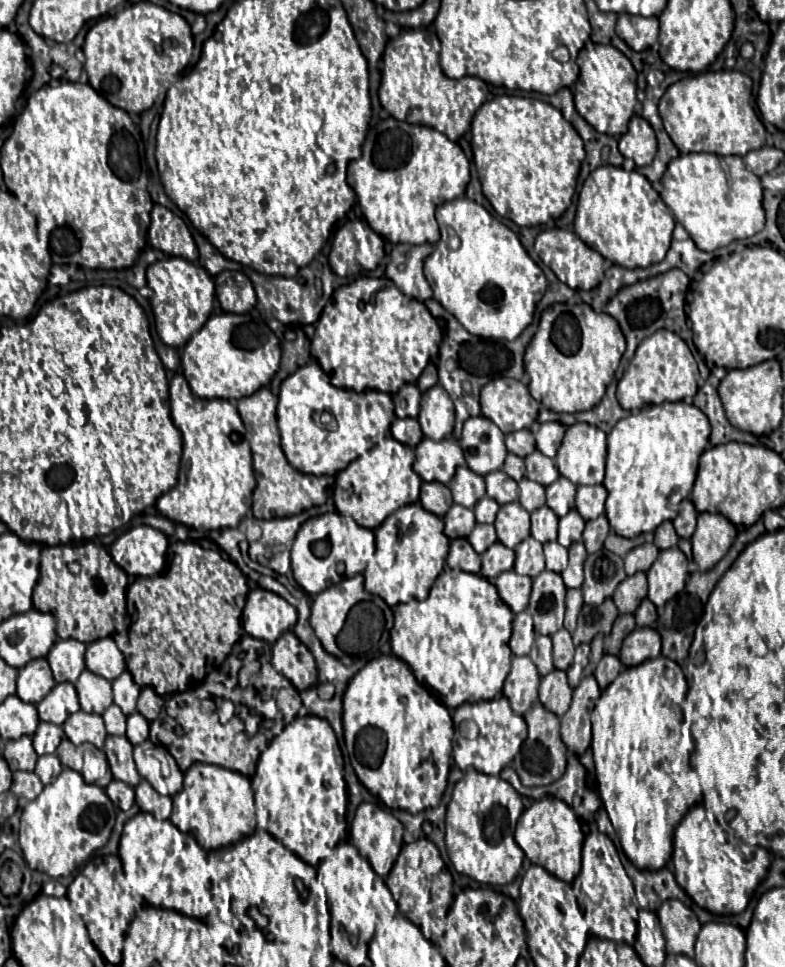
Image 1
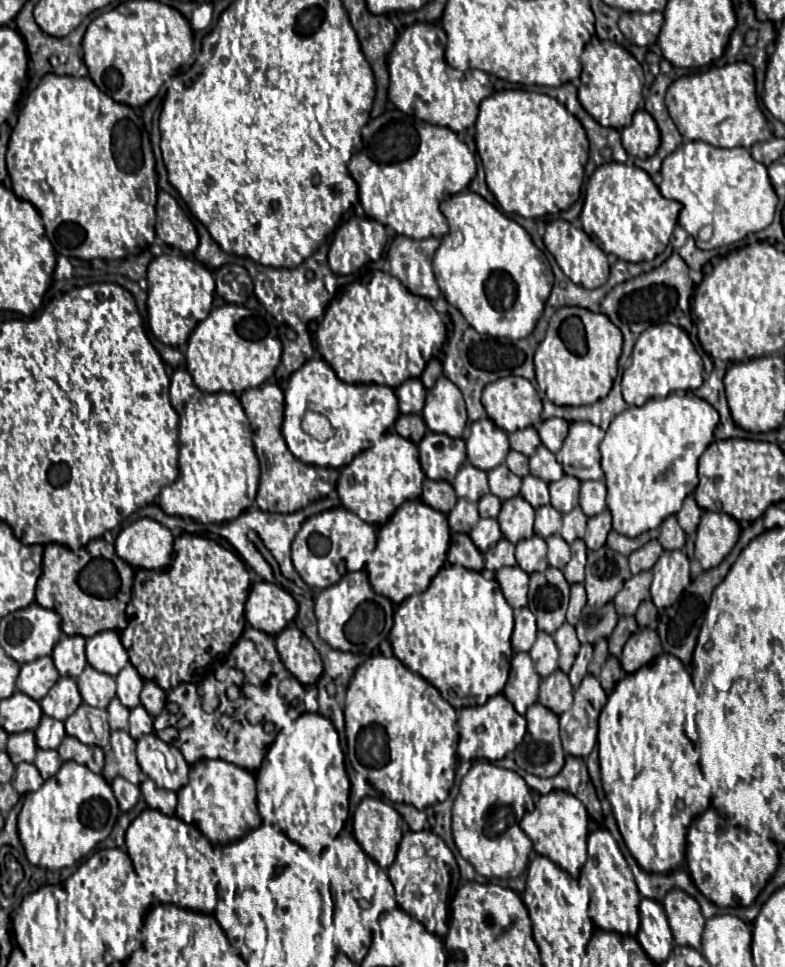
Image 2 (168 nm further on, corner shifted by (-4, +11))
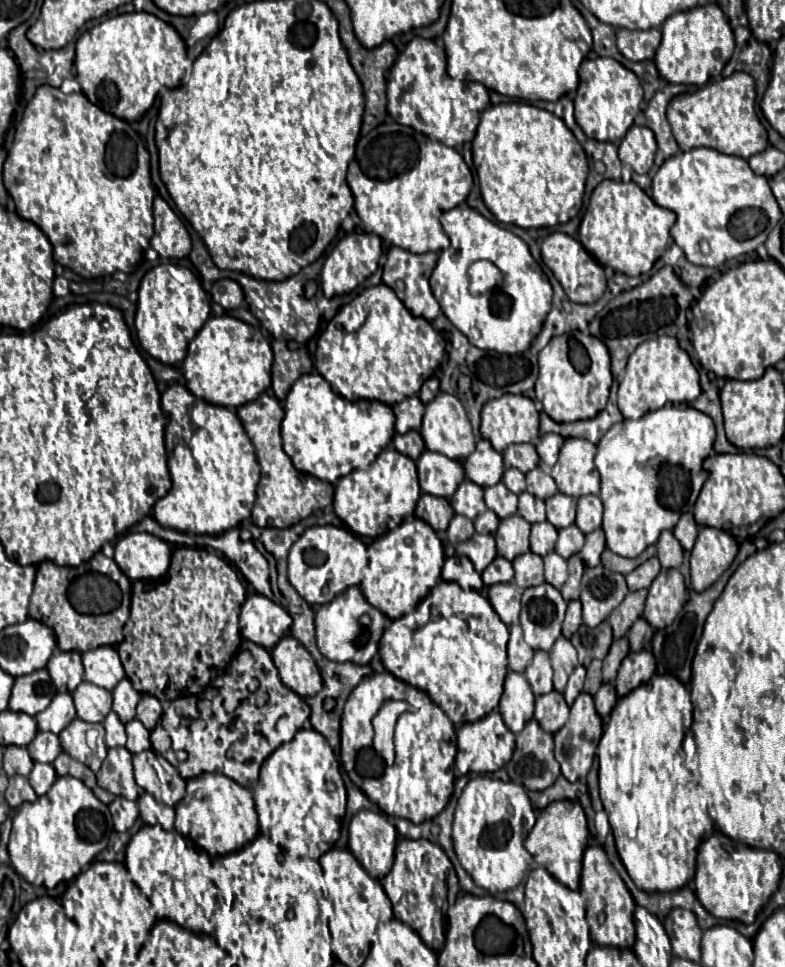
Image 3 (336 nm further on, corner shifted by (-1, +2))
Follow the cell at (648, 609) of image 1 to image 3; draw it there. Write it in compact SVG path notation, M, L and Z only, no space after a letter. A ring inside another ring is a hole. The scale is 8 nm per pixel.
M639 618L631 630L627 632L627 640L629 640L629 646L633 652L641 652L641 650L649 650L649 642L653 638L653 628L643 620Z

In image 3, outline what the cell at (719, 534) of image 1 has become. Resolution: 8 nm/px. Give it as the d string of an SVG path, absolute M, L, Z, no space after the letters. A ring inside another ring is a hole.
M703 526L695 548L691 552L691 586L695 592L707 590L733 562L737 554L737 542L727 532Z

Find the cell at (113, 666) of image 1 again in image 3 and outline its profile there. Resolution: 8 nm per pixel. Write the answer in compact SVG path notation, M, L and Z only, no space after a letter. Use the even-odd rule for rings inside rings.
M113 646L95 648L81 656L83 656L83 670L87 682L101 686L105 690L113 690L119 684L119 680L125 678L119 654Z

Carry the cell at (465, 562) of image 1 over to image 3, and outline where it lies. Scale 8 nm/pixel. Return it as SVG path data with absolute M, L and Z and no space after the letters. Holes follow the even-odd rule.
M463 556L447 558L443 572L441 572L441 578L447 582L457 582L461 588L467 588L467 590L481 590L483 588L481 574Z

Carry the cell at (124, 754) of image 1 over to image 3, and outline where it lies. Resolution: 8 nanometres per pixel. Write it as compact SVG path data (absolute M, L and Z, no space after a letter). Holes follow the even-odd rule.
M111 748L101 766L101 780L97 772L97 784L109 790L115 796L123 796L127 800L139 798L139 788L133 778L131 752L127 748Z

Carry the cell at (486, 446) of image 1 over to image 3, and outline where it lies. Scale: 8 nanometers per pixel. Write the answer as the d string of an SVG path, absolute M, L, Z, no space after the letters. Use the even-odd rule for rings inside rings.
M483 438L477 442L475 452L469 454L463 468L465 468L465 476L481 488L495 486L497 482L501 482L501 476L505 472L503 456L491 446L489 440Z

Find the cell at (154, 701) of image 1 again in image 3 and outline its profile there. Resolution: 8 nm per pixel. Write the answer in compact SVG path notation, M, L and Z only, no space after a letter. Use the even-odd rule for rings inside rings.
M141 696L137 706L137 720L147 728L153 730L161 718L161 704L155 696Z

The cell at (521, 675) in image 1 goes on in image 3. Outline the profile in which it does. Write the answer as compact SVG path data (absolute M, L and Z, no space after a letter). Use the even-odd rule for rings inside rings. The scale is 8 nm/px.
M509 672L505 678L505 690L499 702L499 712L503 716L505 726L513 734L521 732L523 726L533 718L533 702L535 696L525 676L517 672Z

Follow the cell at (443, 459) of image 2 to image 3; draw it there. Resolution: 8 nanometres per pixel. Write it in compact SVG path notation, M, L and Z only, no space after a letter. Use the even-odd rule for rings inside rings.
M427 450L417 460L417 472L421 490L439 498L451 498L455 488L465 480L463 466L457 460Z

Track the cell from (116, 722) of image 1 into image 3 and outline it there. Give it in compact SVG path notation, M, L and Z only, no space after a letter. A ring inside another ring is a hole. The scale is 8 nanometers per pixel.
M115 712L107 714L103 726L105 726L105 744L109 748L113 748L113 746L125 746L127 741L125 726L119 722L119 718L115 716Z

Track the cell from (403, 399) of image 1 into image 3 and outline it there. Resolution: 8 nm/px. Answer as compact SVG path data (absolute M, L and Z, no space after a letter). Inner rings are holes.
M413 396L413 398L407 398L399 404L393 406L393 412L395 412L395 430L397 434L403 434L403 432L409 432L409 430L419 430L419 424L421 424L421 418L423 418L423 402Z

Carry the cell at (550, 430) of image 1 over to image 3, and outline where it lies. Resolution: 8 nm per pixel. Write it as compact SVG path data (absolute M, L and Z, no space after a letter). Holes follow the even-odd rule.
M543 434L539 444L537 444L537 454L541 458L543 464L547 466L553 466L557 462L557 454L563 446L563 438L561 436L555 436L555 434Z

